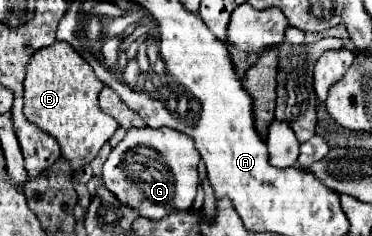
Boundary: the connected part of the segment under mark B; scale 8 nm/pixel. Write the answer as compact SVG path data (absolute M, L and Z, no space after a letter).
M67 42L37 50L25 70L25 116L57 138L61 154L71 162L73 172L81 170L117 130L117 122L97 106L97 96L103 90L101 80Z

